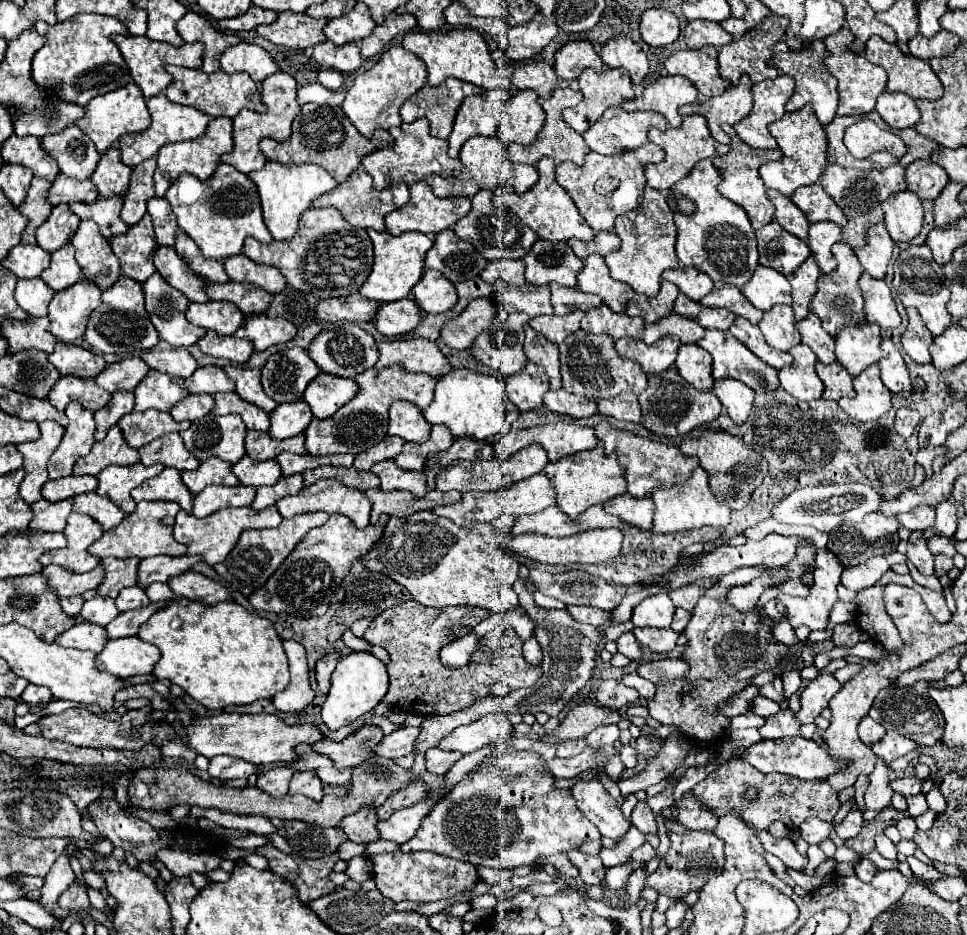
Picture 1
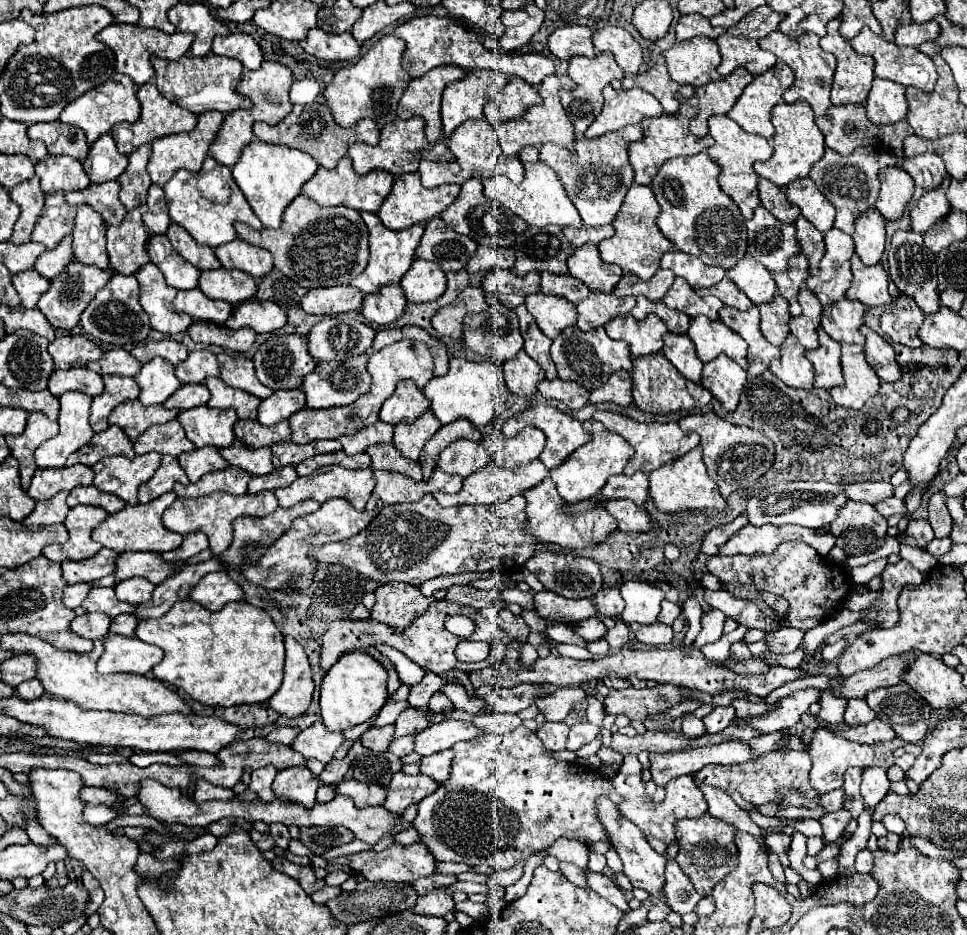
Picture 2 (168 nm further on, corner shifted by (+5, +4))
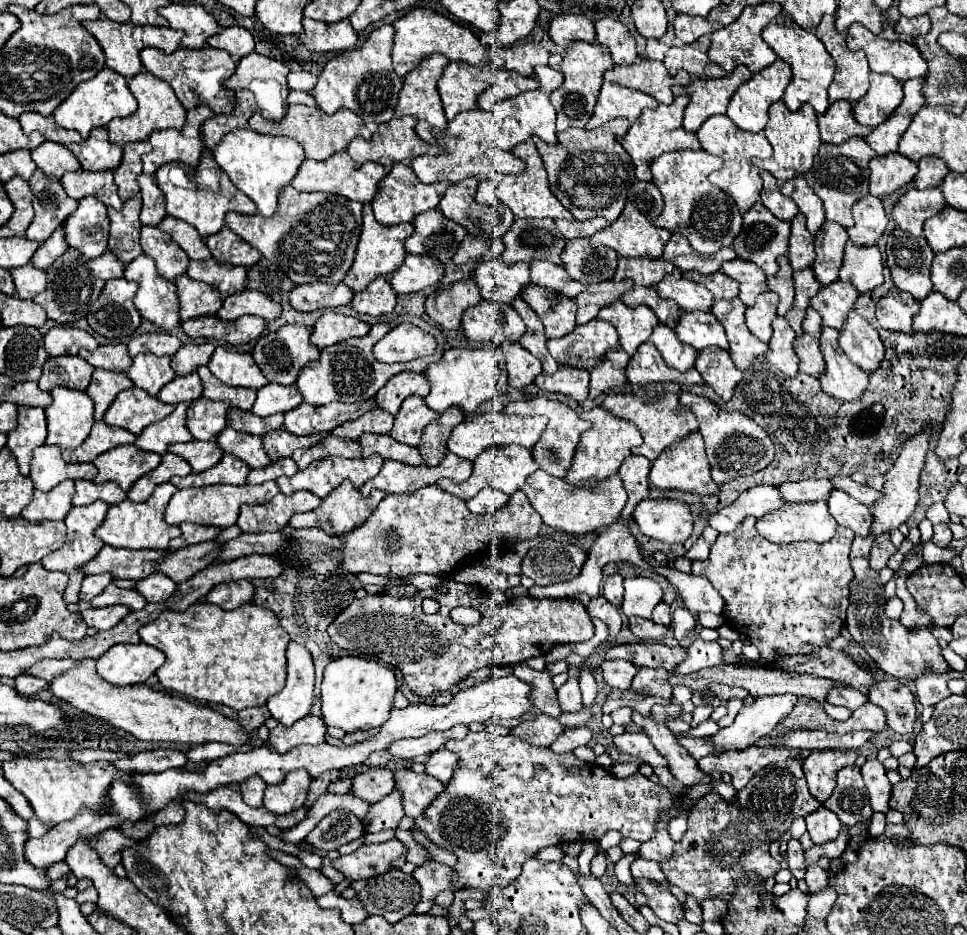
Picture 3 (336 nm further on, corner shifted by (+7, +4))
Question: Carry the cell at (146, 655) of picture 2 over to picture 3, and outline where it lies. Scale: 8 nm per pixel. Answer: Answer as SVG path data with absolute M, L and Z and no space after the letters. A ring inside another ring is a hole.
M117 644L97 660L97 674L115 686L143 684L165 662L165 654L147 644Z

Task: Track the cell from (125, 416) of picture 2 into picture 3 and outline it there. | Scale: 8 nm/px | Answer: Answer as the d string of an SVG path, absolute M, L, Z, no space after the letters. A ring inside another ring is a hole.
M129 388L117 394L115 402L105 412L105 422L141 434L141 430L153 422L167 418L173 412L173 404L163 404L157 398L145 394L141 388Z

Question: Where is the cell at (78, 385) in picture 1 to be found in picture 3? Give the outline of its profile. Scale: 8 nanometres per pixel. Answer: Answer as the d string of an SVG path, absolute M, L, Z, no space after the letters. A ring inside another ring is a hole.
M49 356L37 384L45 392L51 392L55 386L87 390L91 372L93 368L81 356Z

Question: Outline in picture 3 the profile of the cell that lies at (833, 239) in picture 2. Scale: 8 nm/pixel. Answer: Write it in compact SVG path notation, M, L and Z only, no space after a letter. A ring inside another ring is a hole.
M825 220L821 230L815 234L815 278L821 284L829 284L837 280L837 270L841 266L841 254L845 248L845 242L849 240L843 226Z

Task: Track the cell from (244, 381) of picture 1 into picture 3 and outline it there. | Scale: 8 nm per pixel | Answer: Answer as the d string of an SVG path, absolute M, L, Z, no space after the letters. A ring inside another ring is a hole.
M217 346L207 368L229 386L245 386L257 390L267 384L267 378L261 374L253 356L247 352Z

